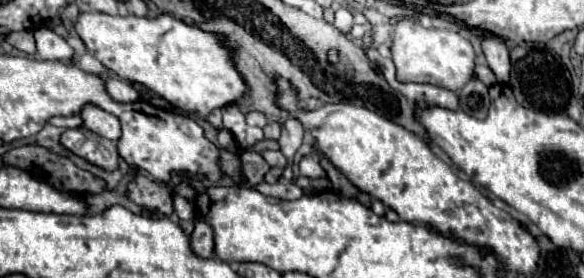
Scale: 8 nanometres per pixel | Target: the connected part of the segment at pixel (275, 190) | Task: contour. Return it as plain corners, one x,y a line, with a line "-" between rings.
283,180
275,182
275,184
261,182
261,184
255,184
251,188
265,196
275,196
275,198
281,198
281,200
297,200
297,198
303,196
303,190
295,182
283,182

